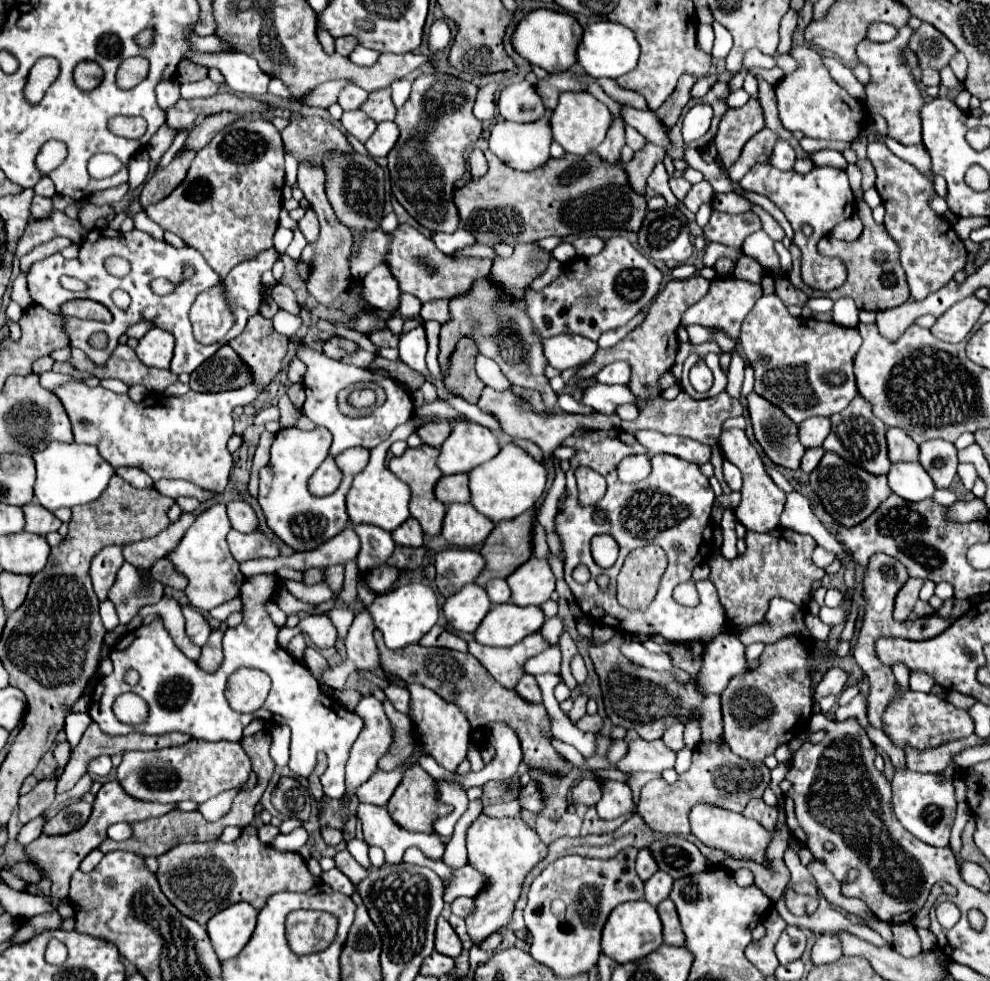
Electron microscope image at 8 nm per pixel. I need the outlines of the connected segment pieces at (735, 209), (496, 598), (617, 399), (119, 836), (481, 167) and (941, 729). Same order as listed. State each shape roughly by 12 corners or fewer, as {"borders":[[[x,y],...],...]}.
{"borders":[[[718,193],[716,211],[746,213],[752,203],[736,193]],[[504,579],[486,585],[492,603],[508,603],[510,587]],[[590,385],[582,403],[604,415],[636,397],[624,385]],[[114,823],[106,835],[114,841],[124,841],[132,835],[128,823]],[[478,147],[468,153],[470,173],[482,177],[488,169],[486,157]],[[902,693],[884,725],[900,749],[968,737],[974,721],[932,693]]]}

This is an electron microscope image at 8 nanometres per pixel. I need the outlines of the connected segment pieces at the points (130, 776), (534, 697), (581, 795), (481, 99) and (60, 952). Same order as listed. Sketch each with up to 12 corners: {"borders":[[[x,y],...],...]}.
{"borders":[[[192,739],[128,751],[126,793],[204,803],[242,785],[252,763],[240,743]],[[532,675],[520,677],[516,693],[526,701],[540,703],[542,693]],[[582,779],[572,789],[576,803],[592,807],[602,789],[596,779]],[[484,85],[478,91],[474,117],[490,121],[496,111],[496,85]],[[56,938],[49,941],[51,954],[45,960],[62,965],[67,959],[67,948]]]}

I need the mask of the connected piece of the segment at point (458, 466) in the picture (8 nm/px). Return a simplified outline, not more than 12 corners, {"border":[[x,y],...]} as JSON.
{"border":[[456,423],[440,447],[440,471],[468,473],[492,459],[494,431]]}

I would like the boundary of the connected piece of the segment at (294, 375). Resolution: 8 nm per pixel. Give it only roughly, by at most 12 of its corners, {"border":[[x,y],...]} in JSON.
{"border":[[294,355],[288,365],[288,379],[302,383],[306,365]]}

